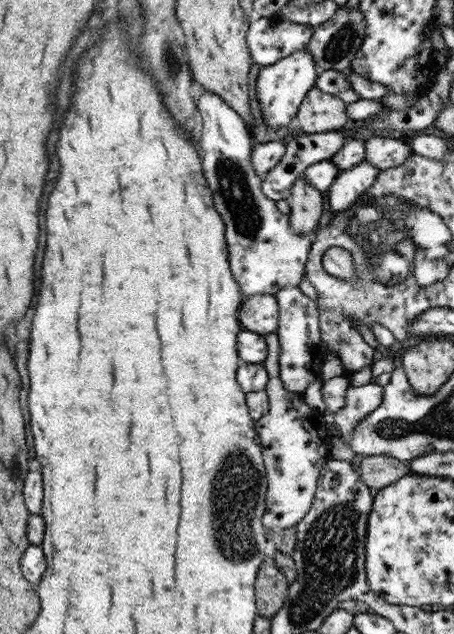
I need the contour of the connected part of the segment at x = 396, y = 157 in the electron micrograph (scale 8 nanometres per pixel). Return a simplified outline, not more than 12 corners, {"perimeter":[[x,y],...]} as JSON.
{"perimeter":[[371,137],[365,160],[380,171],[400,166],[412,153],[409,142]]}

